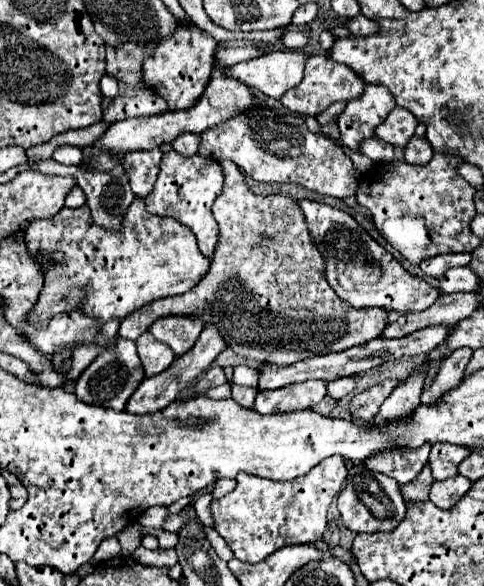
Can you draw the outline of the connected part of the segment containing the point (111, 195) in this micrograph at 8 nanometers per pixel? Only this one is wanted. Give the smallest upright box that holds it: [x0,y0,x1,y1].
[35,160,135,232]

